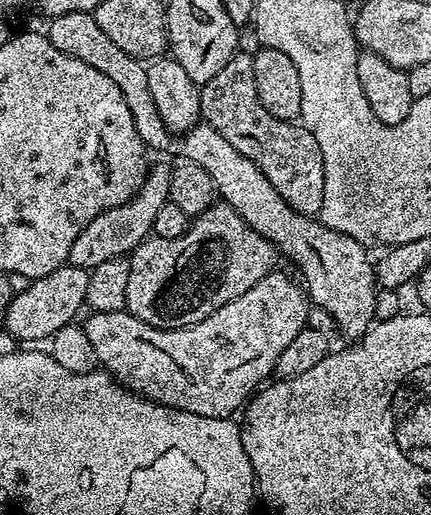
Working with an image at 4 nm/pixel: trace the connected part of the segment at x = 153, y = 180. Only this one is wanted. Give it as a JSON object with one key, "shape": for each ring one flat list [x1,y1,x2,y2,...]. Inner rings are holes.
{"shape":[[153,164,136,196,130,198,126,203,122,203,118,207,110,207,110,211,102,211,102,215,90,219,90,223,81,231,78,239,74,239,74,247,70,247,67,264,91,271,94,267,98,267,98,263,106,263,106,259,131,254,133,249,147,241,154,227,154,218,169,201,168,192,170,191,172,171,171,164]]}

